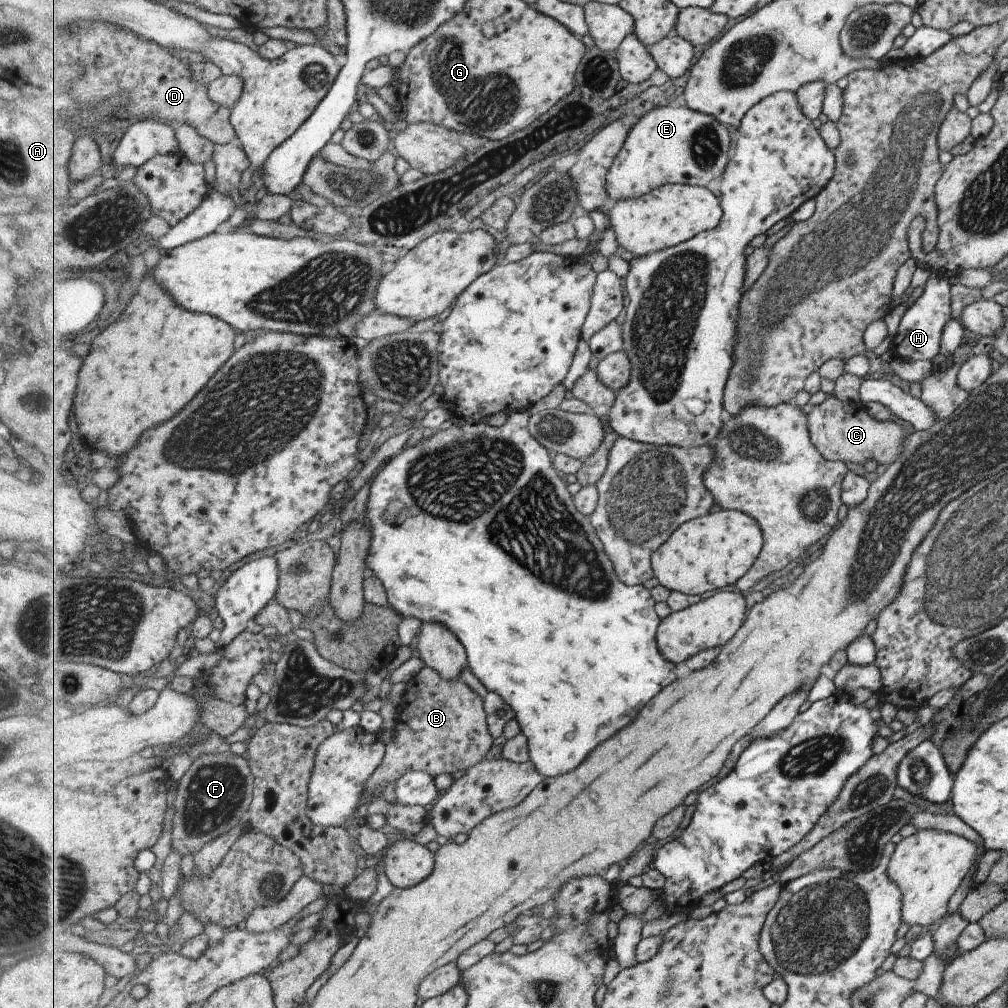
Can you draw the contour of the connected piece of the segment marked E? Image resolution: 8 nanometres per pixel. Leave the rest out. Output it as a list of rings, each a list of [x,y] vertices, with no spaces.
[[[657,106],[635,121],[627,141],[609,170],[606,190],[615,202],[620,199],[646,196],[653,189],[668,183],[706,187],[709,182],[718,184],[730,165],[734,132],[713,116],[692,110],[689,106]]]

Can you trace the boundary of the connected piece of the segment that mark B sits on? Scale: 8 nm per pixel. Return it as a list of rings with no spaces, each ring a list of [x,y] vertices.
[[[425,666],[411,680],[398,712],[399,718],[395,723],[394,730],[395,738],[387,744],[386,758],[382,766],[374,773],[374,777],[366,785],[362,800],[365,800],[371,793],[373,797],[381,797],[381,790],[387,786],[387,782],[392,782],[396,786],[396,783],[411,771],[429,772],[435,777],[441,773],[451,775],[458,770],[465,770],[470,766],[479,764],[487,756],[487,752],[493,748],[493,736],[491,736],[489,726],[487,726],[487,714],[485,714],[483,698],[477,692],[468,688],[463,680],[446,682],[433,667]]]

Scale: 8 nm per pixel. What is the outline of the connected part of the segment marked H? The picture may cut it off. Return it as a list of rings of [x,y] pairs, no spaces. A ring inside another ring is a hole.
[[[931,271],[923,286],[921,296],[903,312],[897,332],[893,336],[892,347],[889,350],[898,361],[930,361],[938,354],[943,326],[951,318],[950,285],[947,276]]]

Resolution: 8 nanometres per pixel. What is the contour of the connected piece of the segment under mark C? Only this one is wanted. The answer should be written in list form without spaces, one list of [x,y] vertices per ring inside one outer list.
[[[833,396],[825,398],[821,404],[813,406],[808,414],[810,438],[827,461],[846,461],[863,464],[864,460],[872,458],[877,464],[886,465],[895,459],[902,449],[902,442],[908,435],[901,424],[878,422],[870,418],[861,405],[845,406]]]

